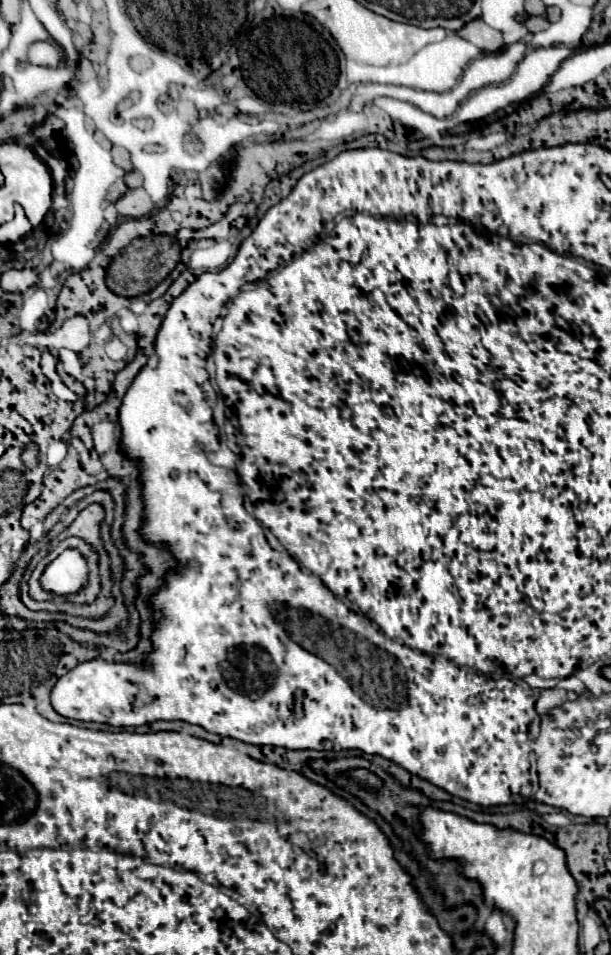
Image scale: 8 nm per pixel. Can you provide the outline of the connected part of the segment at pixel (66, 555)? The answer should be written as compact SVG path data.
M67 549L53 563L47 565L45 573L41 575L41 583L47 591L67 595L83 589L85 577L87 577L85 559L79 555L79 551Z

